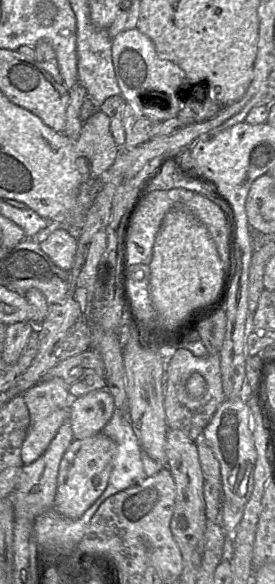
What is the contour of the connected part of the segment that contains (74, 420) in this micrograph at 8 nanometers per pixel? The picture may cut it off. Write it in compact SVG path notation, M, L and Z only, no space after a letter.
M93 391L72 398L68 420L73 438L84 439L101 432L114 410L114 401L108 391Z

